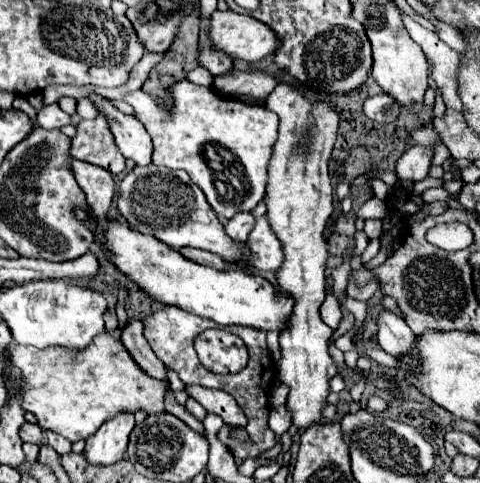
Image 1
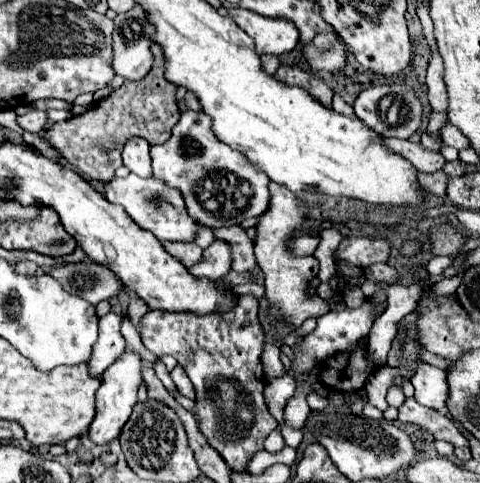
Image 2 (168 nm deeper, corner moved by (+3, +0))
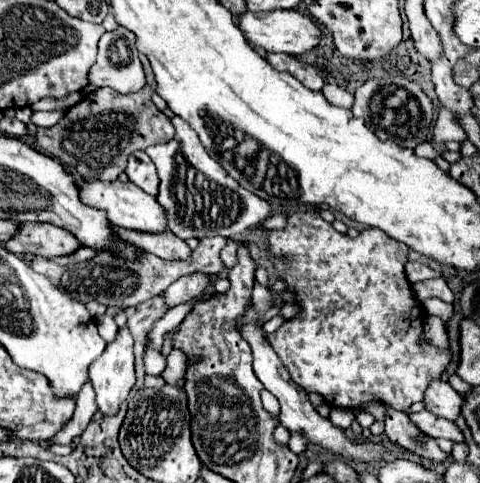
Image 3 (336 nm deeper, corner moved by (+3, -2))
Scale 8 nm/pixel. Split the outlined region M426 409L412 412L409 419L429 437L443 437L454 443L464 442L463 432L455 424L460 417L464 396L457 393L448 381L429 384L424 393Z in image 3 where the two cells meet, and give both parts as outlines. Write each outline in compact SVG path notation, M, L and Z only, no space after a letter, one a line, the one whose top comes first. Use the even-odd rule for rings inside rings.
M437 380L426 388L422 401L434 415L455 422L460 417L464 396L457 393L448 381Z
M424 409L419 412L412 412L409 419L417 425L429 437L438 439L443 437L454 443L464 442L463 432L457 427L454 421L448 421L443 417L434 415L431 411Z

